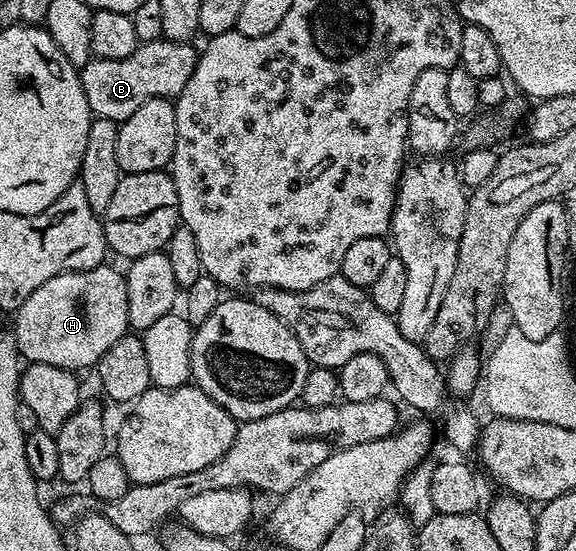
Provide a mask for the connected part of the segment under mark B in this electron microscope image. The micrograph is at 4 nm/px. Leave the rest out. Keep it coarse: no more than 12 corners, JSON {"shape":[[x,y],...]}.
{"shape":[[153,40],[80,70],[97,118],[174,100],[196,70],[190,42]]}

